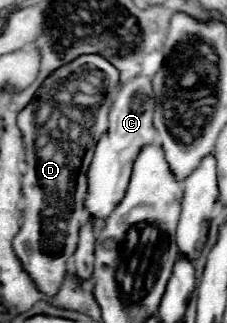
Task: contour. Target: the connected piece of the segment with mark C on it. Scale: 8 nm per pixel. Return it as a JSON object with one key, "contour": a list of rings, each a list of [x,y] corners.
{"contour":[[[135,77],[129,83],[125,83],[117,95],[117,99],[111,105],[109,111],[109,127],[101,135],[93,161],[87,169],[87,195],[85,195],[85,209],[93,217],[93,221],[105,221],[113,207],[121,203],[125,197],[129,177],[133,163],[141,149],[145,145],[151,145],[155,139],[155,129],[153,129],[153,107],[155,107],[155,95],[151,89],[151,81],[147,77]]]}

